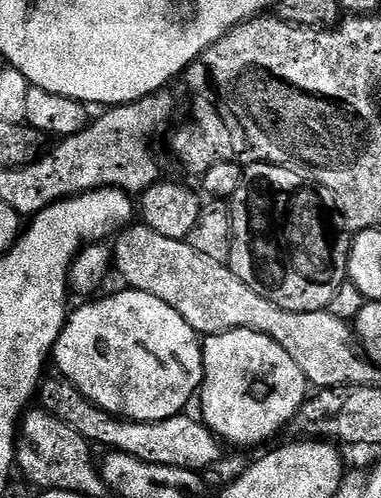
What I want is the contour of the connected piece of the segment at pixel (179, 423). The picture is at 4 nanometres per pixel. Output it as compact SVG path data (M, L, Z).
M61 376L43 377L40 387L41 409L55 414L68 428L76 428L80 436L84 436L95 447L106 446L110 450L119 450L128 456L136 456L136 460L144 460L148 464L168 464L168 468L188 468L206 472L222 458L224 443L205 422L197 417L189 418L183 412L168 420L155 422L129 422L126 418L117 418L115 414L104 412L96 404L92 404L80 392L78 383L70 382Z

